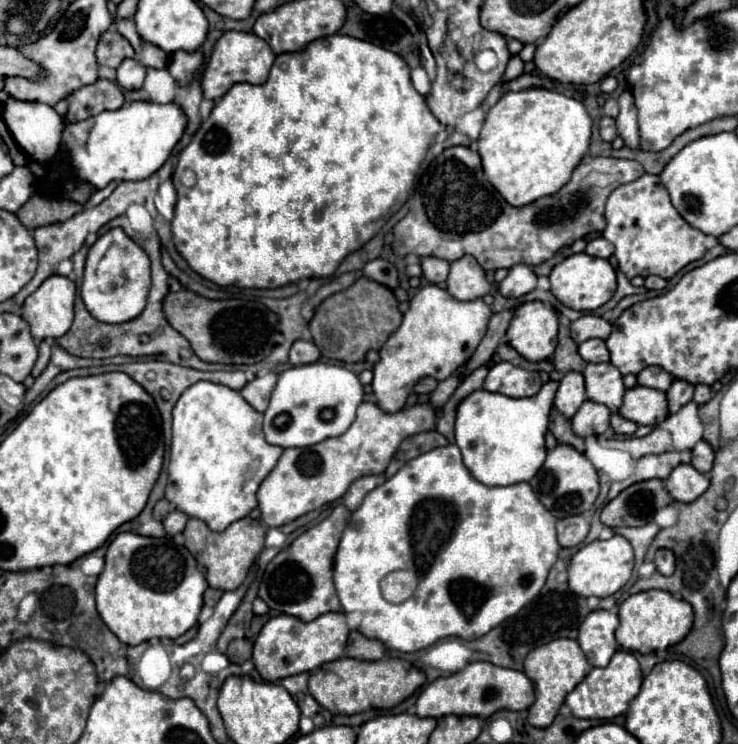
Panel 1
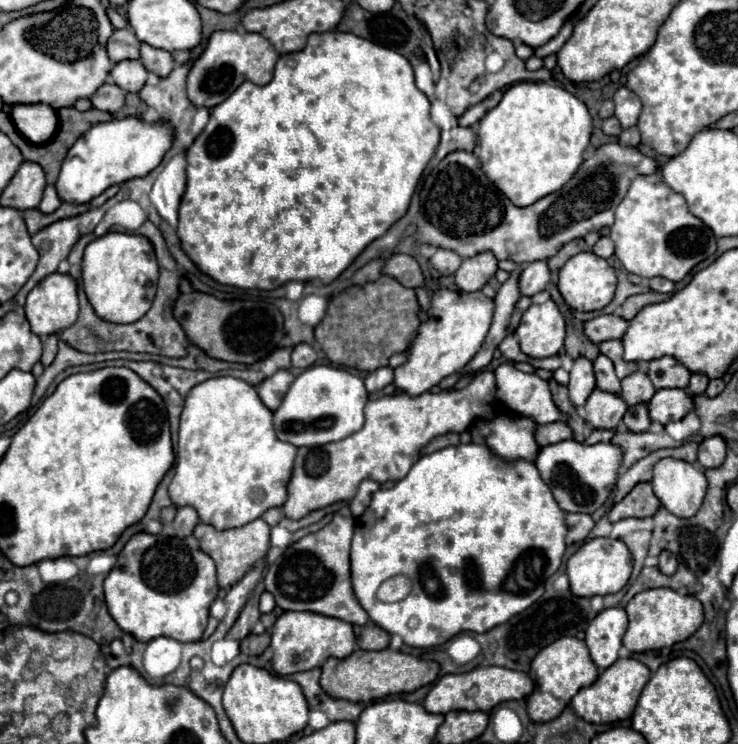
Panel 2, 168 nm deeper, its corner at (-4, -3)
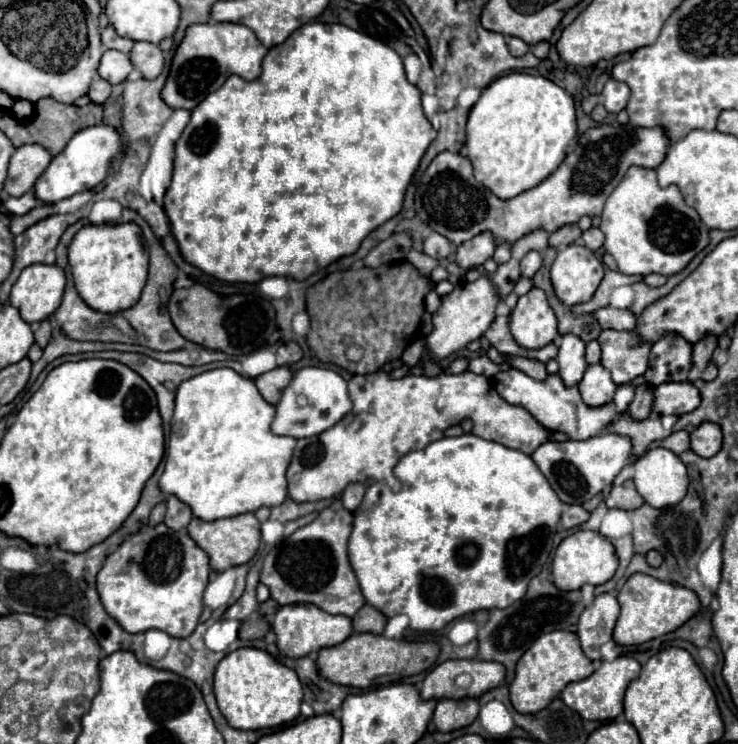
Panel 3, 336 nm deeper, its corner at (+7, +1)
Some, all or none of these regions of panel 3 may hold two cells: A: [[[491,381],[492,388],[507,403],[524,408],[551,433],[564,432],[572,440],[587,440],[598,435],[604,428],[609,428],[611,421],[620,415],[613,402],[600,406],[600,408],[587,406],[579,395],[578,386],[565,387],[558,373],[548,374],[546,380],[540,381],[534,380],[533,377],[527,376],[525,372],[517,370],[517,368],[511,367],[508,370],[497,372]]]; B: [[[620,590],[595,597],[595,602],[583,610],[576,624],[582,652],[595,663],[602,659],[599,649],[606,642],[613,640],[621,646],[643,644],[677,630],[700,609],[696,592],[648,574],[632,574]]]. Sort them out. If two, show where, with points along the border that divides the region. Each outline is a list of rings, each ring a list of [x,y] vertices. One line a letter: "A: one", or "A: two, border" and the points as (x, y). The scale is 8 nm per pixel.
A: one
B: two, border (616, 592), (615, 597), (619, 606), (619, 613), (612, 629), (612, 639)

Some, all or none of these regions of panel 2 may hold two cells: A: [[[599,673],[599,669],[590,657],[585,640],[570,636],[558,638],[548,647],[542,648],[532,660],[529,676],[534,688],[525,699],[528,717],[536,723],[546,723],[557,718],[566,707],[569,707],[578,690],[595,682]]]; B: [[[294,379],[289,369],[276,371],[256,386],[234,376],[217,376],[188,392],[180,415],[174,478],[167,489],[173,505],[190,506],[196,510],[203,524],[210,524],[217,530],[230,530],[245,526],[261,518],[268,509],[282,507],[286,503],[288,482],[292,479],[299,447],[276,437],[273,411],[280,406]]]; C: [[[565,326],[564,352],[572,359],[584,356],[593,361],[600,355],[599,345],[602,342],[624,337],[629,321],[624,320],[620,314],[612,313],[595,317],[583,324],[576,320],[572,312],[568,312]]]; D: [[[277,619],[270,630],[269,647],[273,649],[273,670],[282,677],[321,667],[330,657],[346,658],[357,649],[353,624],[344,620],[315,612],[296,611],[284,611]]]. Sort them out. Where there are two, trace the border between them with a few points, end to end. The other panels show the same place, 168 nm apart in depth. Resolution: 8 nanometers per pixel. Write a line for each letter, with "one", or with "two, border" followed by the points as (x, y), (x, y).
A: one
B: two, border (255, 386), (257, 395), (273, 410)
C: two, border (585, 323), (583, 326), (585, 335), (598, 345)
D: one

